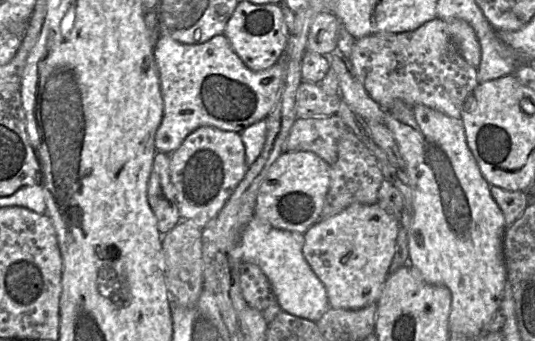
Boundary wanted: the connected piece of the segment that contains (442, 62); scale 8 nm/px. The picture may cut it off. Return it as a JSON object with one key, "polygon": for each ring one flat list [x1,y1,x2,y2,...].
{"polygon":[[438,17,413,31,377,33,356,39,349,60,359,82,382,109,389,109,395,100,401,100,408,104,423,104,461,119,464,101,479,83,477,68,461,56,450,37,447,22]]}

